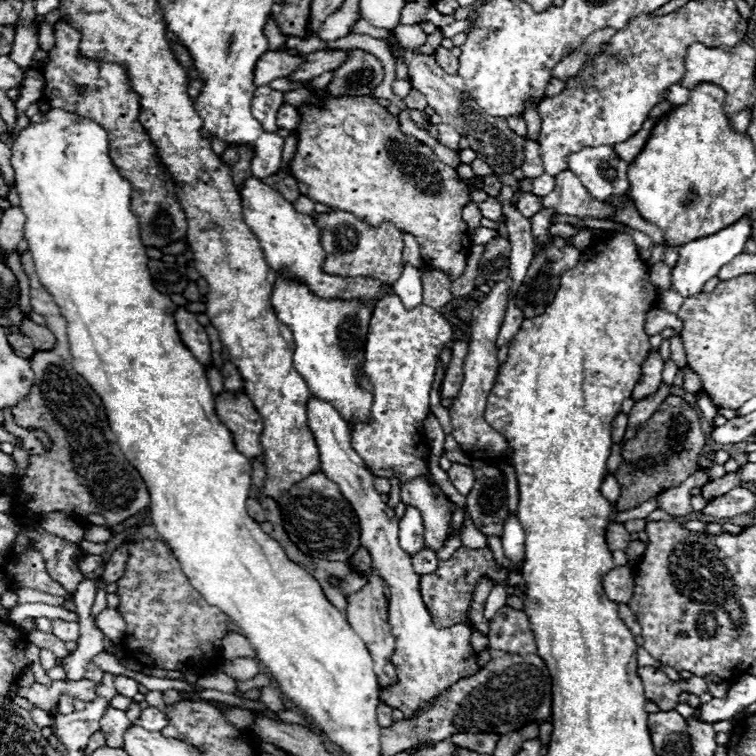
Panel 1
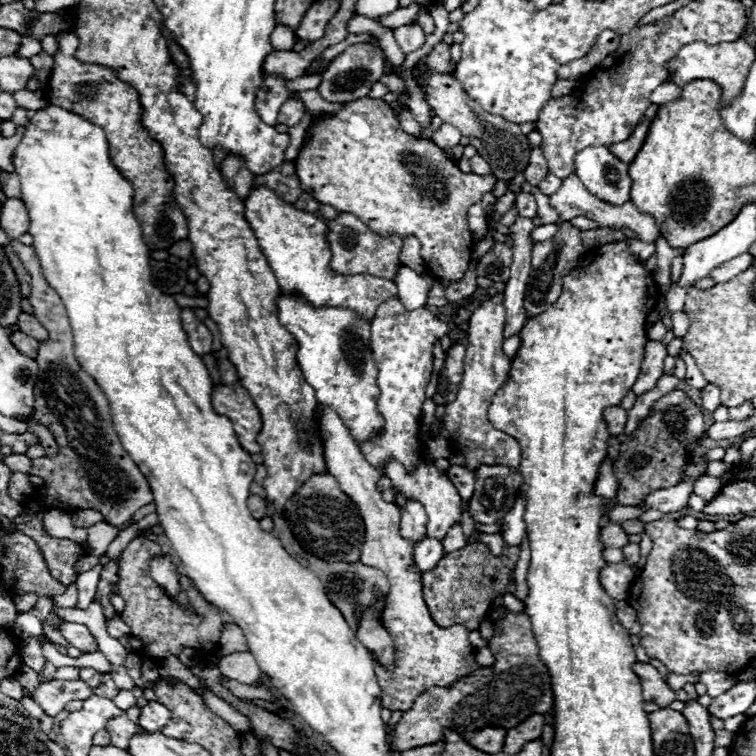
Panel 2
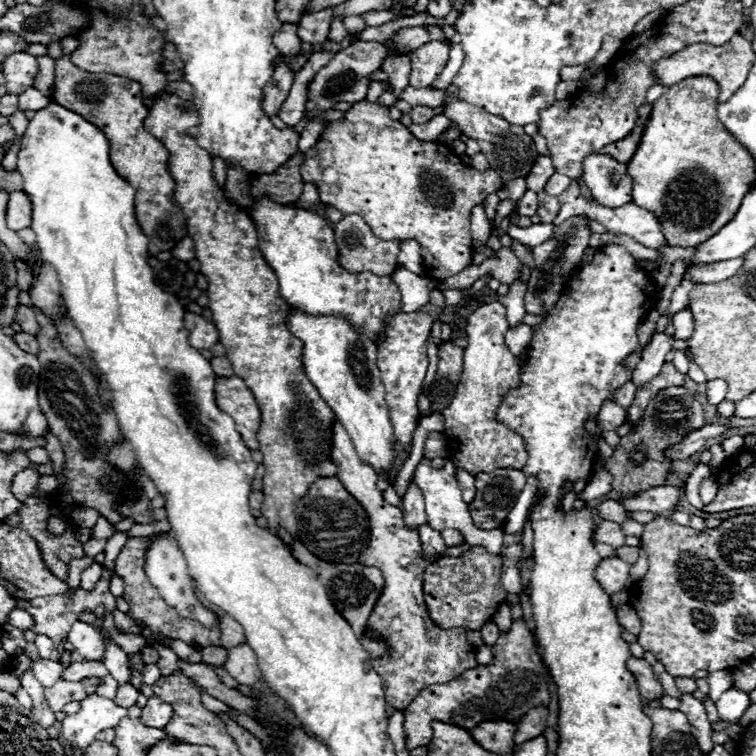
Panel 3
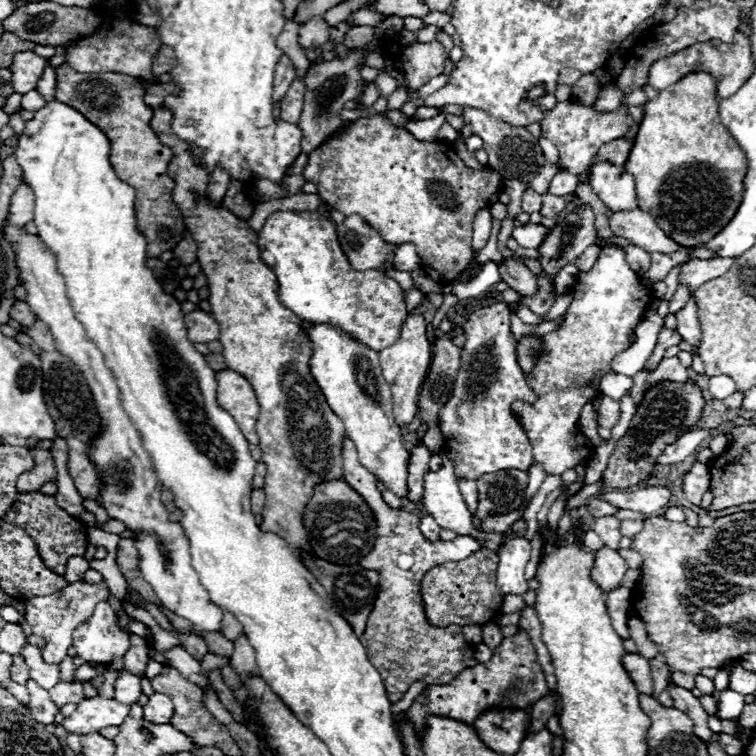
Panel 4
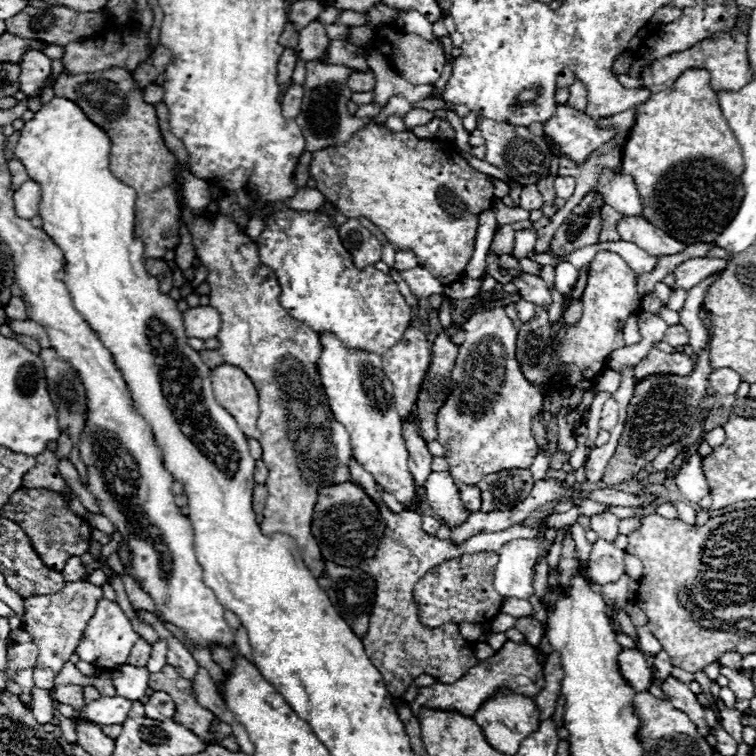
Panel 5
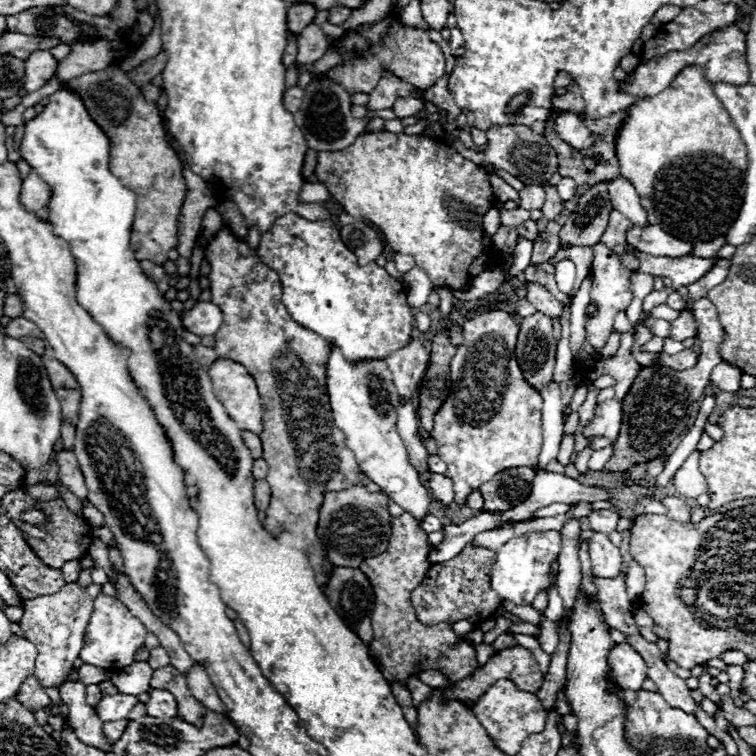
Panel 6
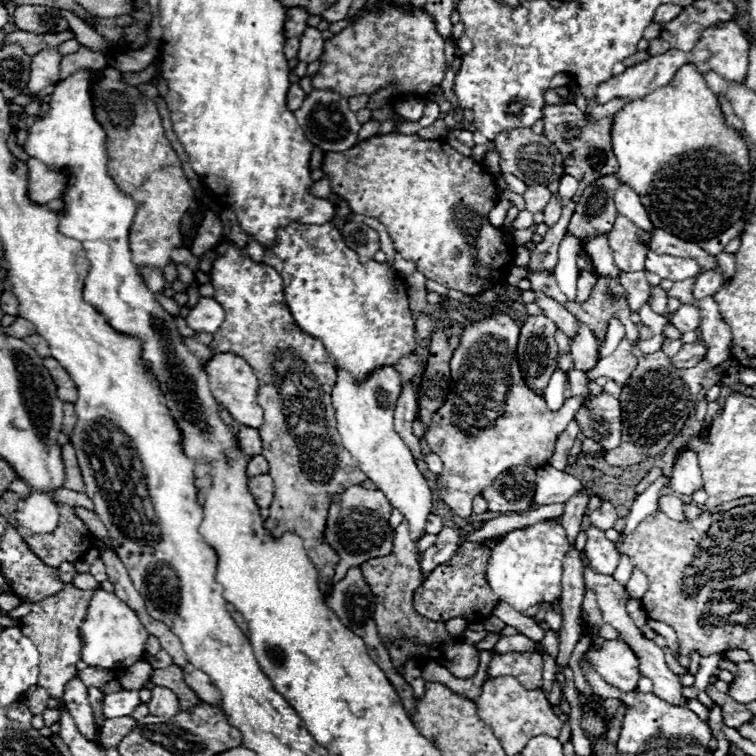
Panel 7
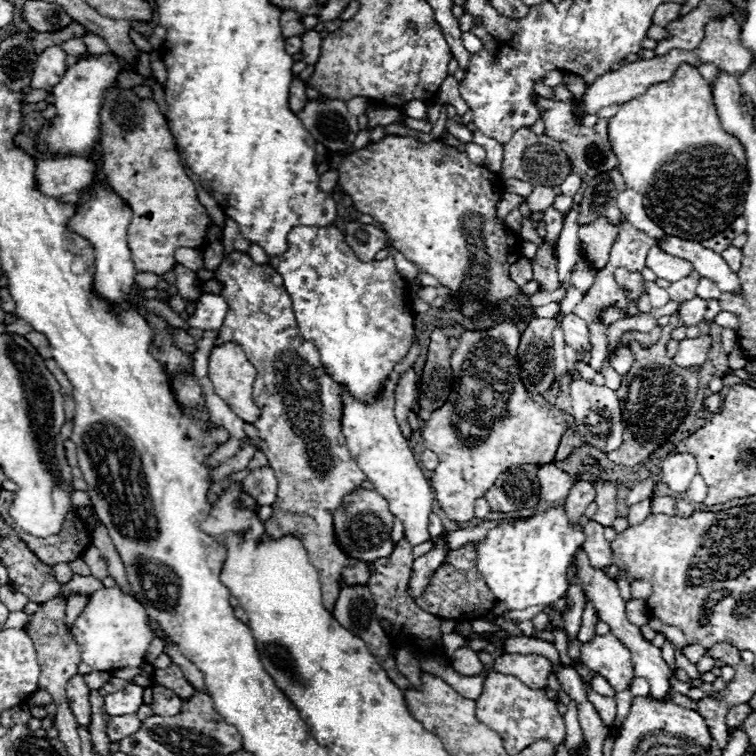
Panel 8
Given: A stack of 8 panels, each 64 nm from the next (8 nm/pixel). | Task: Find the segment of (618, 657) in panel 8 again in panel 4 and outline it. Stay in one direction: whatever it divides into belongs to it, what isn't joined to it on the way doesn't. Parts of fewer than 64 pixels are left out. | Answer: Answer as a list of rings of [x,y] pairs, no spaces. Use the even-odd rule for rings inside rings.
[[[626,654],[622,658],[622,664],[626,668],[626,672],[630,674],[632,682],[636,684],[640,694],[654,694],[654,682],[652,682],[652,674],[650,674],[650,664],[646,658],[642,658],[640,654]]]

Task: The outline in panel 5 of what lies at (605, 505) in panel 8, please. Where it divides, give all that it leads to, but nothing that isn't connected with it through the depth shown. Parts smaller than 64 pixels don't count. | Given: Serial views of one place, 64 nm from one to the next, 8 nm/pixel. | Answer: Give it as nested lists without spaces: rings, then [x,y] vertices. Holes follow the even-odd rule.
[[[604,512],[600,516],[592,516],[592,530],[600,536],[606,538],[606,542],[614,542],[614,538],[618,536],[618,518],[610,512]]]

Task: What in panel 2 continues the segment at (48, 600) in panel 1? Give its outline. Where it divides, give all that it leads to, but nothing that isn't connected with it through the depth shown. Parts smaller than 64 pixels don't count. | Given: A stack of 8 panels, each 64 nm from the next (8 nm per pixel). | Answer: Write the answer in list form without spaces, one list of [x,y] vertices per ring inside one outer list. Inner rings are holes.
[[[76,584],[68,586],[68,588],[66,588],[66,592],[64,592],[61,596],[52,597],[54,606],[58,606],[58,608],[74,608],[74,606],[76,606],[76,600],[78,600],[78,590],[76,590]],[[34,593],[21,594],[14,598],[15,606],[18,612],[29,612],[34,607],[39,596]]]

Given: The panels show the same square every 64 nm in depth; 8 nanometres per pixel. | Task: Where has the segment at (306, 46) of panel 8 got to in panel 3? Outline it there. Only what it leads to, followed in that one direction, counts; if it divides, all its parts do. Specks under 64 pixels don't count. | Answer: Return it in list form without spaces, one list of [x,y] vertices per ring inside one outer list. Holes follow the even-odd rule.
[[[334,8],[304,14],[298,22],[298,38],[308,44],[322,44],[328,36],[330,22],[334,16]]]

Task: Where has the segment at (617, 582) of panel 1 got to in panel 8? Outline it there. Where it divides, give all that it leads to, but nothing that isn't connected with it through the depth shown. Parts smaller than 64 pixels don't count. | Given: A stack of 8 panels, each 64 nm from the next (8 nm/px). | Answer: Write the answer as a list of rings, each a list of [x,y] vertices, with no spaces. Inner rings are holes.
[[[590,520],[586,526],[584,526],[584,552],[588,554],[590,558],[590,564],[598,570],[604,570],[606,566],[610,566],[614,562],[614,556],[612,556],[612,548],[610,548],[610,542],[604,538],[604,528]]]

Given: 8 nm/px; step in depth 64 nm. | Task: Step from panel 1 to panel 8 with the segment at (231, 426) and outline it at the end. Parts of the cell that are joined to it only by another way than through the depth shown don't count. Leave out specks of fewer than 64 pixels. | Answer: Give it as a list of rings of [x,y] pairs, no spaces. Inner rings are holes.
[[[226,344],[220,348],[212,348],[208,360],[208,378],[214,386],[214,392],[232,408],[232,412],[248,424],[254,424],[260,418],[260,408],[252,396],[252,384],[256,380],[256,368],[244,356],[244,350],[236,344]]]

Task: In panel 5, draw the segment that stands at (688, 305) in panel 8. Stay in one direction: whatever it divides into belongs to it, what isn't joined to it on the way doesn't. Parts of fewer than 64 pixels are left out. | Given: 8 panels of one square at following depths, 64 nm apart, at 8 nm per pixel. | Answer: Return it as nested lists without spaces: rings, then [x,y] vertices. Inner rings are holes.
[[[676,324],[676,326],[670,326],[666,330],[662,342],[670,344],[670,346],[684,346],[688,342],[688,334],[686,334],[686,330],[680,324]]]

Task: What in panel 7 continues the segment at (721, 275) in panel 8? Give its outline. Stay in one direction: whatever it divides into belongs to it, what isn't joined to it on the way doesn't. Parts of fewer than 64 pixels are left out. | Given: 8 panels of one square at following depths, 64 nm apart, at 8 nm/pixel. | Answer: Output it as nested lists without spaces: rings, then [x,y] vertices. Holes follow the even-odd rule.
[[[654,228],[648,248],[654,250],[656,254],[670,254],[670,256],[680,256],[680,258],[696,258],[702,266],[702,272],[716,268],[716,258],[708,256],[696,242],[686,242],[680,240],[678,236],[662,230],[662,228]]]

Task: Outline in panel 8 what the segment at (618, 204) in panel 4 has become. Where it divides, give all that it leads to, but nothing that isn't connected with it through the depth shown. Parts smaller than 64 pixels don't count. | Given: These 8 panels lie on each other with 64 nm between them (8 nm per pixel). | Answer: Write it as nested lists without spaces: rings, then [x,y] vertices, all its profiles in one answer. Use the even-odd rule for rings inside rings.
[[[626,188],[626,190],[622,190],[622,194],[618,194],[618,206],[620,206],[622,216],[638,230],[644,230],[648,236],[652,236],[656,240],[664,236],[664,230],[648,218],[644,204],[642,204],[642,194]]]

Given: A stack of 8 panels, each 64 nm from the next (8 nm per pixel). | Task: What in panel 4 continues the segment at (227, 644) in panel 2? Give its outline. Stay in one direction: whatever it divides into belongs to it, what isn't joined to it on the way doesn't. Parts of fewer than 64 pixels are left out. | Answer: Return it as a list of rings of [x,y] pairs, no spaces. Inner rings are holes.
[[[224,612],[224,618],[222,618],[222,636],[230,642],[234,642],[238,636],[242,636],[242,624],[230,614],[230,612]]]

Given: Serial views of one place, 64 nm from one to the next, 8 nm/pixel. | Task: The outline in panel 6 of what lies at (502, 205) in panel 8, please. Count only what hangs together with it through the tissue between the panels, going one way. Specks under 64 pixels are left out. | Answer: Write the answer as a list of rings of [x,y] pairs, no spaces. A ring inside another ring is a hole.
[[[490,208],[484,218],[482,218],[482,228],[484,228],[484,234],[486,236],[494,236],[500,228],[500,212],[496,208]]]

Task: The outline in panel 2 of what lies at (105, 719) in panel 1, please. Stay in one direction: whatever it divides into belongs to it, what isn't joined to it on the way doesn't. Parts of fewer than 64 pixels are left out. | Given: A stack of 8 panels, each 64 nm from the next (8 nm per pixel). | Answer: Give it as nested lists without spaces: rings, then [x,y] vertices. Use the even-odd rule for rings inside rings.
[[[120,714],[118,718],[112,718],[108,724],[106,724],[106,730],[110,734],[110,746],[116,746],[116,748],[122,748],[122,750],[128,750],[128,740],[134,732],[140,730],[140,726],[132,720],[128,720],[126,714]]]

